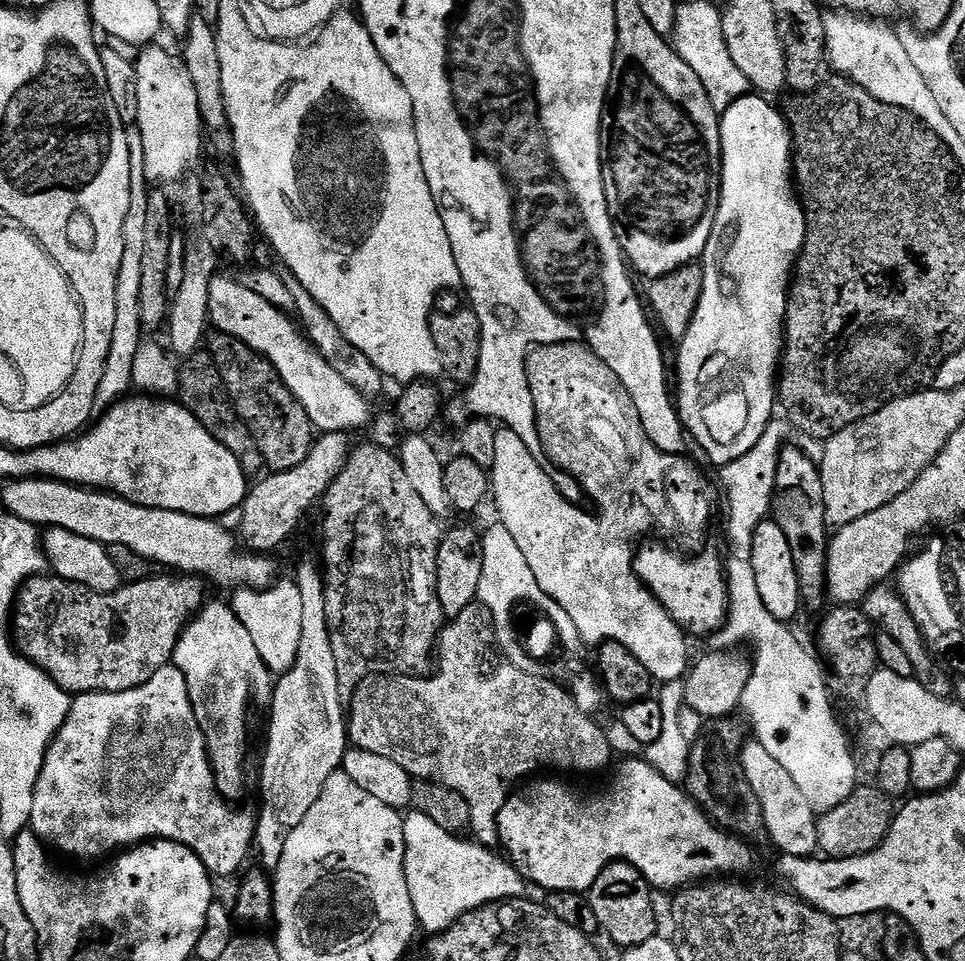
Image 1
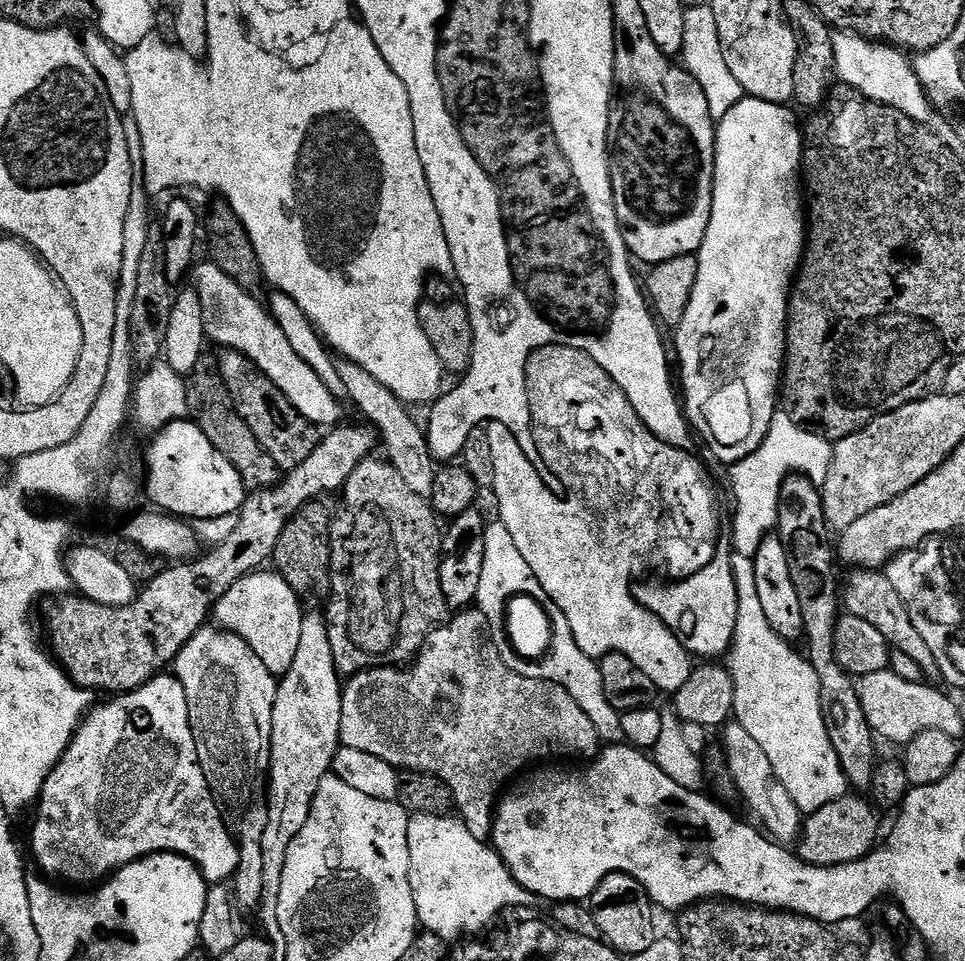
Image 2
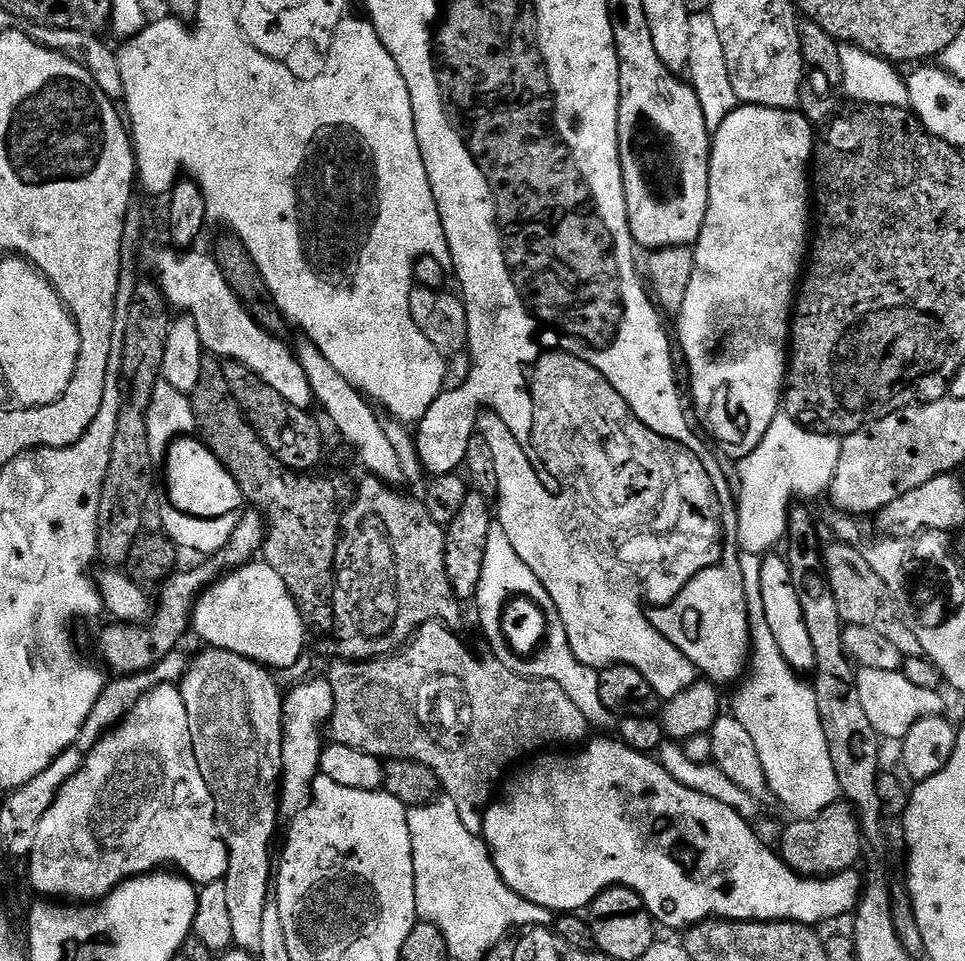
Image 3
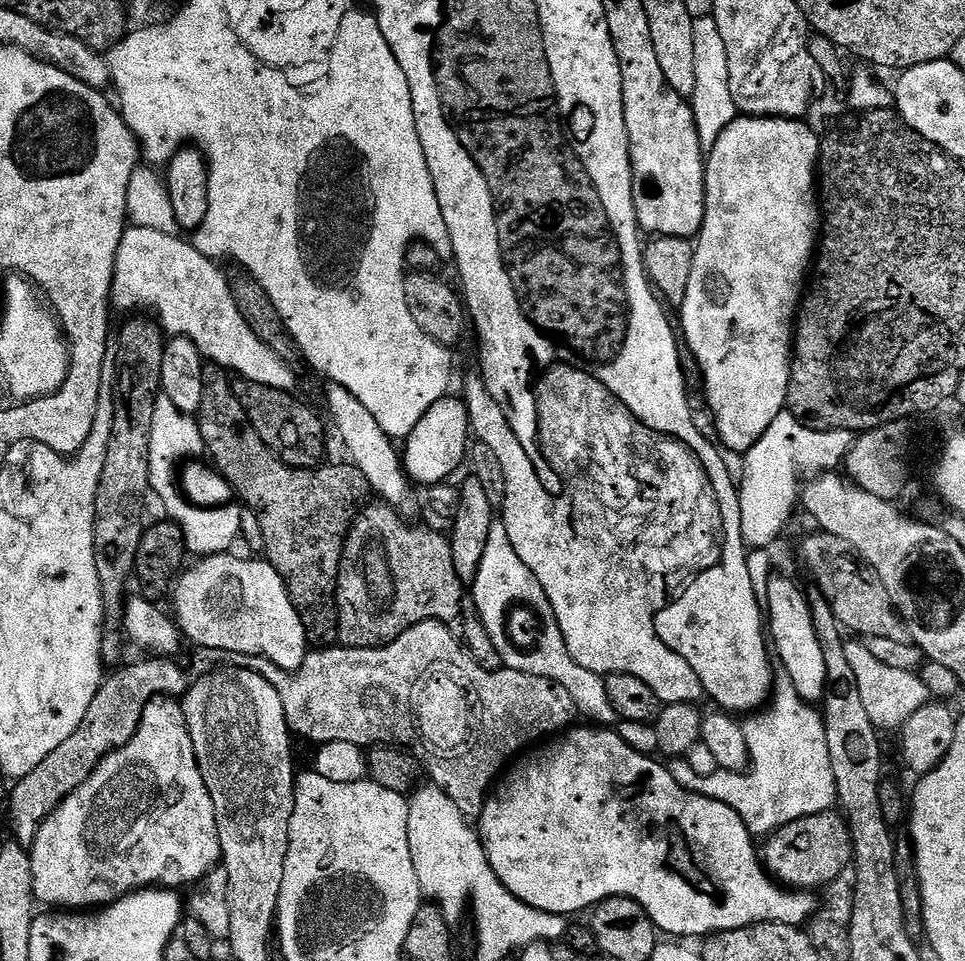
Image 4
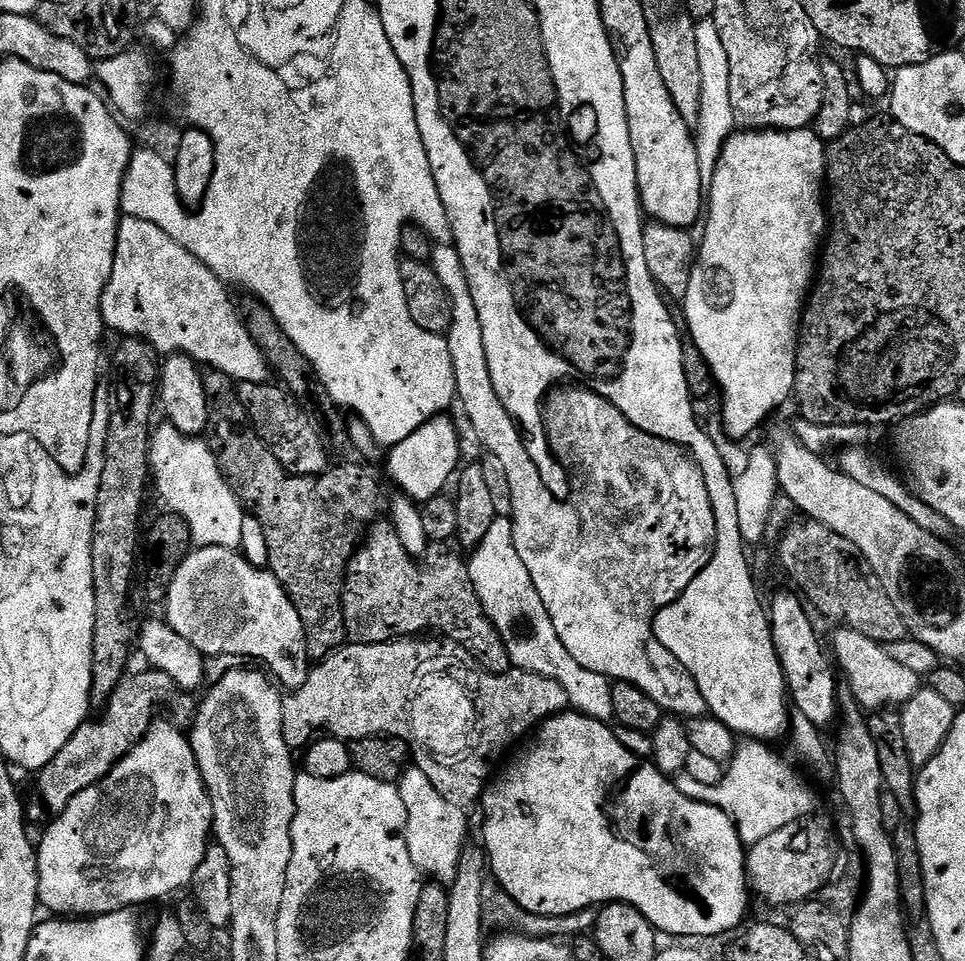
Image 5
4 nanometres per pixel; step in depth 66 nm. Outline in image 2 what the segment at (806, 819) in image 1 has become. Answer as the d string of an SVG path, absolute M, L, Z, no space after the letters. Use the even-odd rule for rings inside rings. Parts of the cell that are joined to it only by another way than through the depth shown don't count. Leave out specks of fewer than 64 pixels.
M729 722L723 725L723 732L724 756L728 759L728 772L732 775L741 798L748 803L749 810L761 820L759 823L765 833L777 843L785 846L793 845L799 839L804 820L800 808L791 798L789 791L782 786L774 774L774 766L770 766L770 758L766 758L766 750L758 746L754 734L750 734L750 730L743 723L740 725Z

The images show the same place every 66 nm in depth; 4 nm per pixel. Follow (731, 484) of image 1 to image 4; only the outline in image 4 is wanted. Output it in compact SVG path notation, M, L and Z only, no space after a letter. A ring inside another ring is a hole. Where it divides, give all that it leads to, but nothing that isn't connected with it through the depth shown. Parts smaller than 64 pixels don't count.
M785 410L770 422L766 434L743 457L744 481L738 484L740 505L742 506L742 534L749 549L764 550L784 532L792 507L797 507L802 492L800 472L823 474L840 467L847 461L848 452L856 440L857 433L846 430L816 432L807 428L791 412Z

